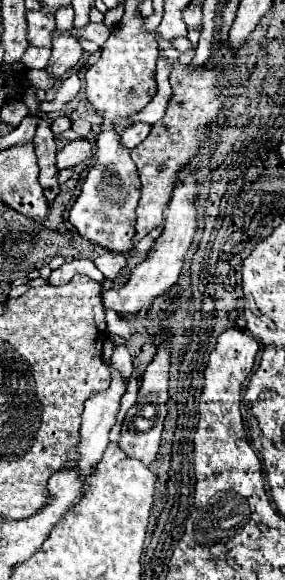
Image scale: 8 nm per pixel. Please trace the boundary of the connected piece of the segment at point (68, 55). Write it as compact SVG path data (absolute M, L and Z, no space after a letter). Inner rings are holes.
M60 33L54 39L48 71L56 77L64 77L68 71L72 71L78 65L80 57L82 57L82 47L80 47L78 39L70 33Z

